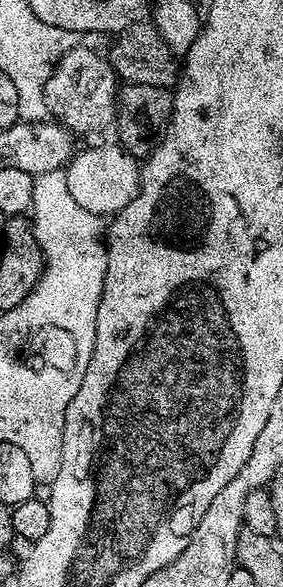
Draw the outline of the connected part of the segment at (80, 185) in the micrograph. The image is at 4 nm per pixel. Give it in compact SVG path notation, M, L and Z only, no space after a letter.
M118 144L95 145L92 149L76 152L66 166L69 195L85 207L85 211L100 215L120 213L139 193L141 165L128 150Z

